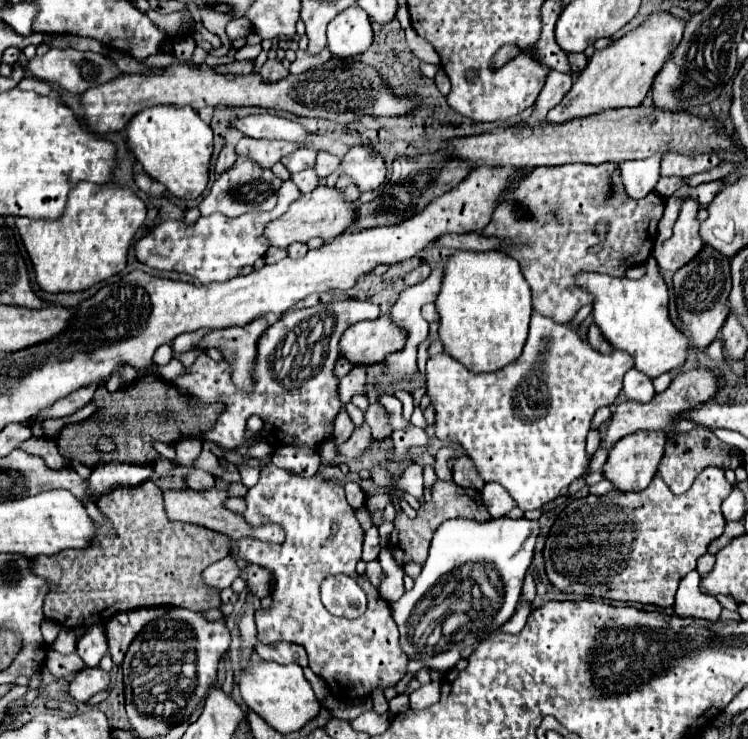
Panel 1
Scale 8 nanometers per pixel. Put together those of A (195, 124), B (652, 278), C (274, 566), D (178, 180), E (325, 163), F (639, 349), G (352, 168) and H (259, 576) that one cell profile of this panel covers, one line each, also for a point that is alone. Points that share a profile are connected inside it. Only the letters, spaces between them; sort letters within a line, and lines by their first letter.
A D
B F
C
E
G
H

